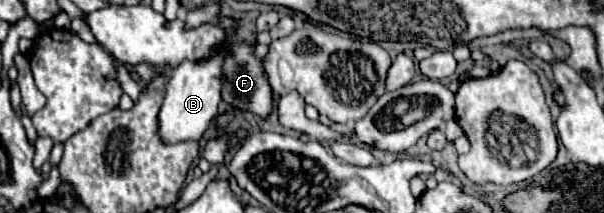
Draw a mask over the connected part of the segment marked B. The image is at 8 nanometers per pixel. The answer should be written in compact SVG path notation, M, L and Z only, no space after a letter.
M219 52L215 56L211 56L211 60L203 60L203 64L181 64L179 68L175 68L175 72L171 72L167 86L165 86L165 100L161 104L157 122L159 122L159 138L163 144L179 144L179 142L189 142L189 140L199 140L203 136L203 132L209 128L211 120L217 116L217 106L221 102L221 92L219 92L219 84L221 84L221 68L219 64L223 62L225 52Z

